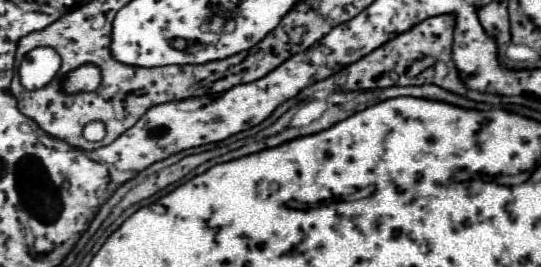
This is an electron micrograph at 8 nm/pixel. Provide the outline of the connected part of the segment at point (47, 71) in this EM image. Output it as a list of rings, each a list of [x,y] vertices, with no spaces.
[[[35,47],[29,51],[19,67],[21,83],[27,89],[39,89],[47,85],[59,71],[61,57],[51,47]]]

